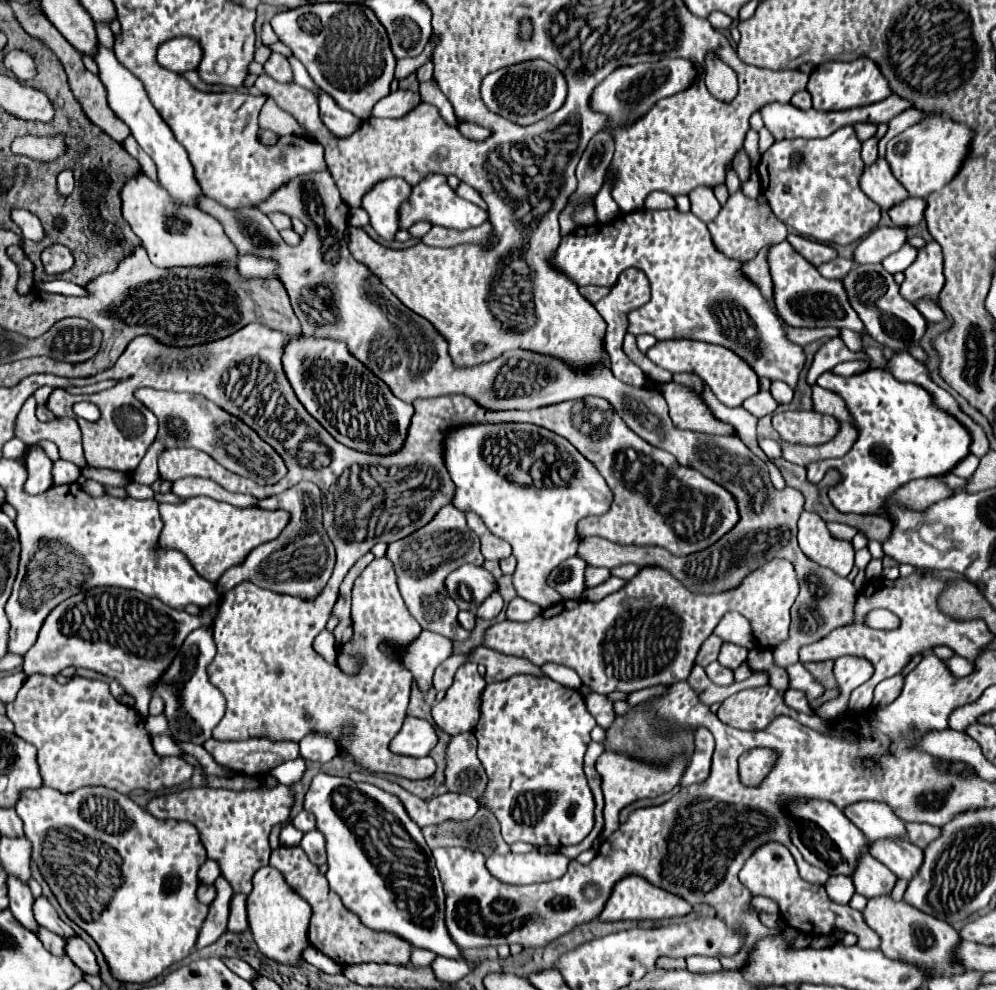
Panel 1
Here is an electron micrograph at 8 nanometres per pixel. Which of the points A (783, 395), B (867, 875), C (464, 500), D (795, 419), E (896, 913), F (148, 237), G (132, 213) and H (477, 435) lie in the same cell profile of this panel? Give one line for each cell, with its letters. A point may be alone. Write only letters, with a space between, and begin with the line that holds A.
A
B
C H
D
E
F G

